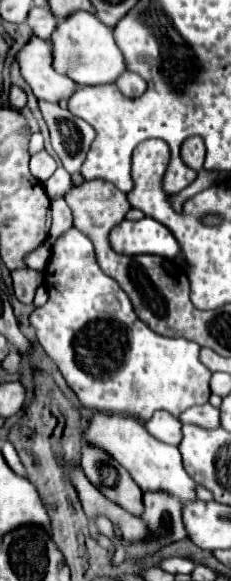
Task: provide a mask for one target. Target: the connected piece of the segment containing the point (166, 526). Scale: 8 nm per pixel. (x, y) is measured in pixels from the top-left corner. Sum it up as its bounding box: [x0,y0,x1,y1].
[127,492,187,556]

